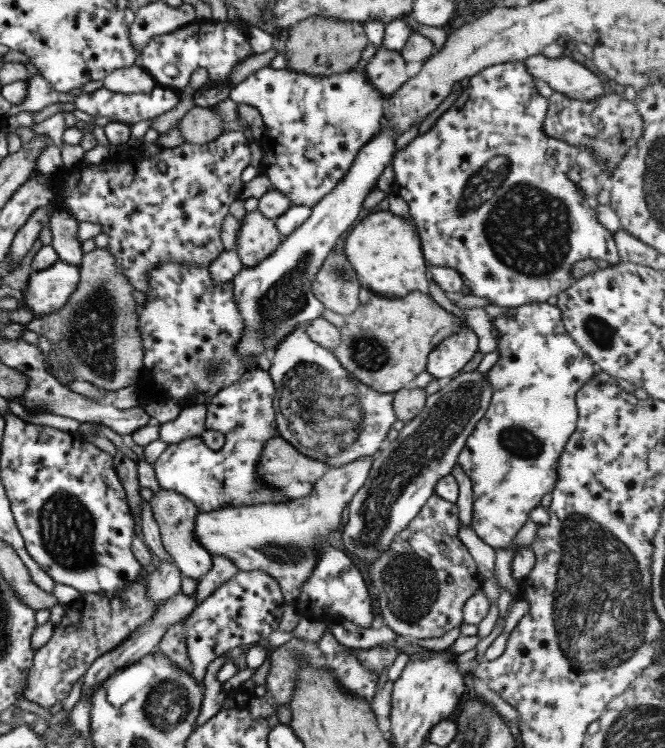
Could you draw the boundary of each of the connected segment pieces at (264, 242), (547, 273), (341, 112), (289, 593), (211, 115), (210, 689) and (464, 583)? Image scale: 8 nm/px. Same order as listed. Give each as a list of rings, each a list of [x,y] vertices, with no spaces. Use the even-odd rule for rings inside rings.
[[[257,210],[246,212],[239,221],[241,221],[241,226],[239,226],[233,250],[238,254],[243,267],[257,266],[257,262],[261,262],[261,259],[278,249],[282,237],[277,233],[274,220],[267,219]]]
[[[522,61],[493,64],[468,79],[469,83],[462,87],[461,93],[458,94],[451,107],[439,115],[425,133],[416,135],[406,146],[392,154],[393,182],[390,192],[402,198],[409,207],[410,220],[415,226],[414,230],[420,243],[425,265],[457,270],[463,286],[471,290],[470,294],[485,298],[489,305],[511,309],[530,303],[546,302],[549,296],[557,296],[574,281],[571,278],[570,269],[575,262],[597,259],[605,260],[611,265],[617,264],[618,254],[612,234],[597,221],[597,210],[595,210],[599,206],[596,202],[597,194],[602,190],[605,180],[610,177],[610,170],[603,167],[605,159],[597,157],[585,145],[573,146],[545,135],[542,126],[548,99],[537,92],[535,80]],[[587,196],[590,196],[591,206],[581,206]]]
[[[261,67],[250,73],[243,81],[229,89],[228,98],[235,104],[243,103],[256,108],[265,126],[265,148],[260,159],[261,174],[269,179],[278,191],[294,206],[313,207],[331,192],[353,164],[359,149],[379,131],[379,121],[383,117],[383,94],[379,94],[367,82],[360,67],[323,76],[299,74],[295,70]]]
[[[365,456],[345,465],[333,466],[315,481],[311,494],[287,500],[284,504],[253,504],[197,511],[192,536],[210,556],[226,558],[239,571],[259,569],[269,573],[281,589],[285,605],[292,604],[303,581],[317,563],[317,541],[327,541],[328,534],[337,530],[338,524],[341,524],[341,512],[353,494],[363,486],[372,460],[372,456]]]
[[[192,107],[178,121],[185,143],[202,145],[221,134],[221,116],[210,107]]]
[[[226,654],[217,656],[213,659],[206,668],[203,678],[203,693],[201,699],[201,705],[199,708],[199,713],[195,718],[195,722],[192,725],[192,728],[201,726],[213,716],[219,712],[219,708],[225,699],[225,692],[221,689],[221,685],[217,681],[216,675],[226,662]]]
[[[433,493],[416,517],[389,542],[389,548],[371,564],[368,571],[369,590],[376,596],[374,602],[385,624],[397,635],[406,639],[435,638],[462,622],[462,606],[469,596],[480,590],[481,578],[475,561],[457,536],[457,529],[457,507]]]

